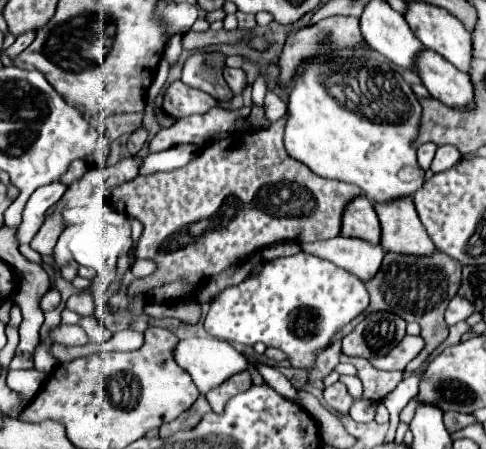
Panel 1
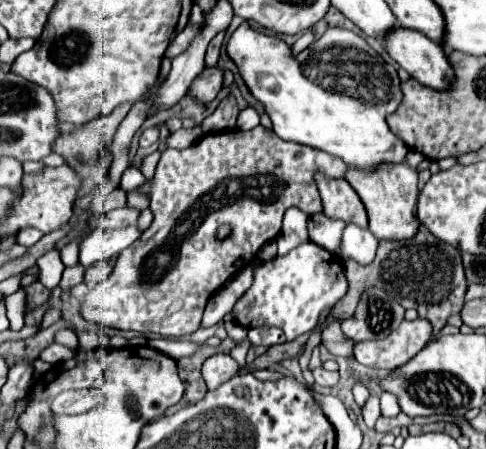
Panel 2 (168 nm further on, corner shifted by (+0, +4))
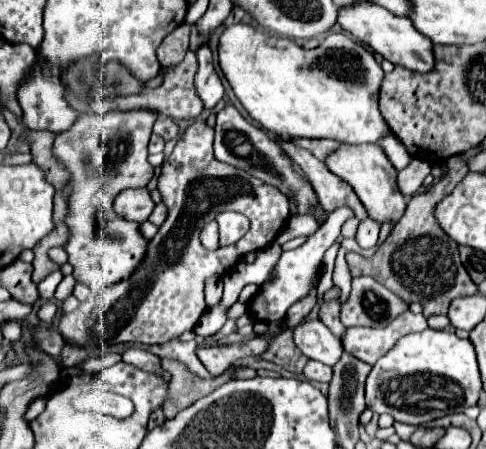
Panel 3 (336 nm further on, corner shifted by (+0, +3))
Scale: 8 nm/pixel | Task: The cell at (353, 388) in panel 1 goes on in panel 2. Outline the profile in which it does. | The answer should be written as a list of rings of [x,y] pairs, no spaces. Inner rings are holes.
[[[368,398],[366,406],[362,408],[362,416],[364,416],[364,422],[368,428],[374,428],[378,416],[380,416],[380,406],[378,406],[378,398]]]

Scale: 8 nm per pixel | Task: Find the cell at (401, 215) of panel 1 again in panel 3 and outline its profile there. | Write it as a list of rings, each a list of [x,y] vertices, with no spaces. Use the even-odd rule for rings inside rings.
[[[340,145],[340,151],[336,151],[336,155],[330,155],[326,159],[326,165],[334,175],[344,179],[354,189],[354,193],[366,207],[370,219],[378,221],[380,225],[400,221],[400,217],[406,211],[408,197],[400,191],[398,171],[394,169],[394,165],[390,163],[388,155],[380,145],[356,145],[356,147]]]

